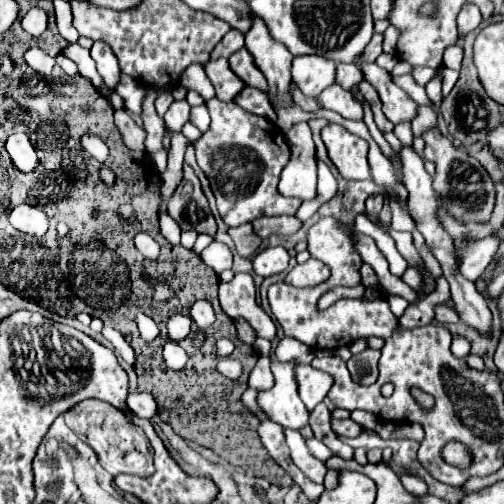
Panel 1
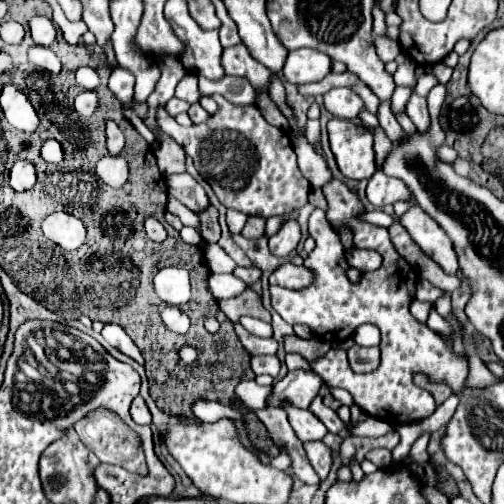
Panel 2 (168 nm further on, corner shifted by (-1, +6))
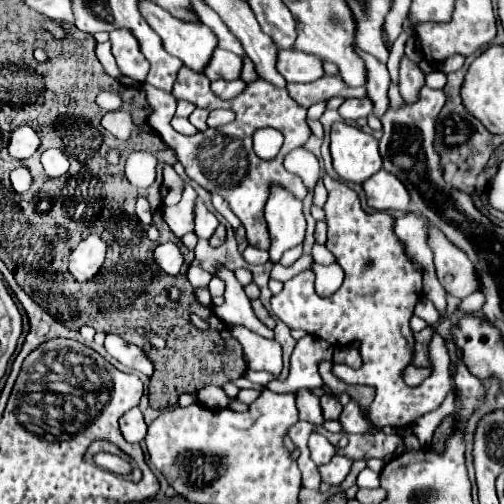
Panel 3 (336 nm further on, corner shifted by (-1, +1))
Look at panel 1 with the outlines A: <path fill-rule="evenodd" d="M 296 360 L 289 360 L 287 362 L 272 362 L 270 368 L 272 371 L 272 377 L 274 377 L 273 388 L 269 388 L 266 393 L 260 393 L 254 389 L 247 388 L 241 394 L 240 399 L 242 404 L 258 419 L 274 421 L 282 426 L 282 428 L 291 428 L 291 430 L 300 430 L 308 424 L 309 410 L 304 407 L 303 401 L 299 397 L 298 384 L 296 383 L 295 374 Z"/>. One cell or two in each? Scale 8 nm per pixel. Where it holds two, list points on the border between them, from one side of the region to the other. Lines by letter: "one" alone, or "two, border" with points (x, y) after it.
A: two, border (260, 393), (256, 397), (256, 401), (268, 419)

